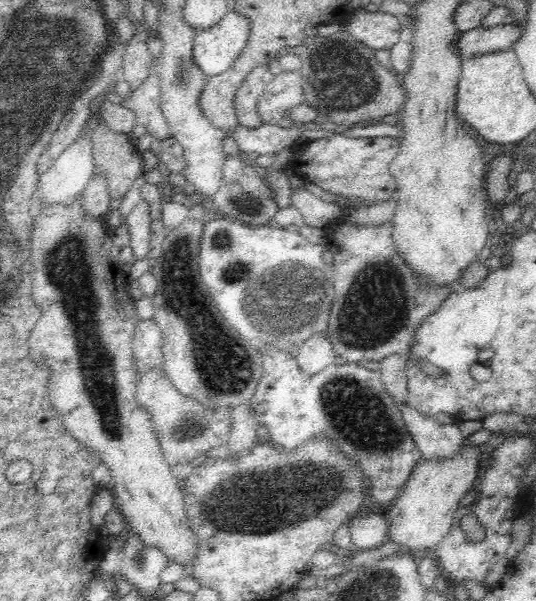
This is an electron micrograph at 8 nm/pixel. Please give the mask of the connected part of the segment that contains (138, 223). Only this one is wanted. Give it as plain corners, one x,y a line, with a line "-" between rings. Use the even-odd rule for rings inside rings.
141,200
126,218
127,229
130,234
130,247
136,260
147,258
149,241
151,240
151,218
149,217
149,203

